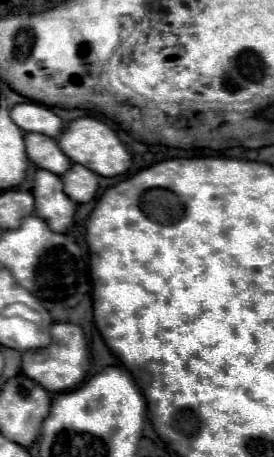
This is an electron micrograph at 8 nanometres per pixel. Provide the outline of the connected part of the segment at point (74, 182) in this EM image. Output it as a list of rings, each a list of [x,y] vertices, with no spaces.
[[[72,164],[68,174],[62,176],[62,182],[64,182],[64,192],[76,204],[90,202],[98,190],[98,174],[94,174],[92,170],[88,170],[80,164]]]

